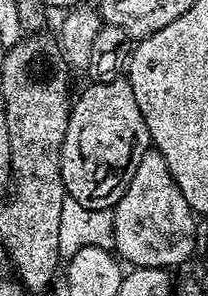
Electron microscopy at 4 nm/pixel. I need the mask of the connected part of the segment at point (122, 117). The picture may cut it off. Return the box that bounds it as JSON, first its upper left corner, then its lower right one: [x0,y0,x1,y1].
[61,78,151,211]

